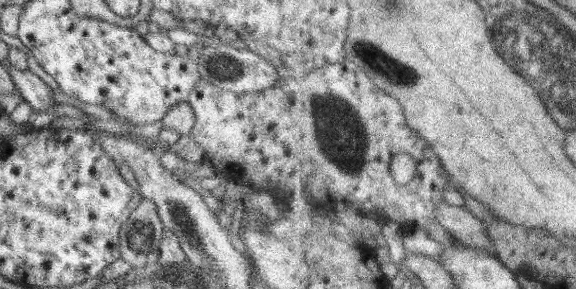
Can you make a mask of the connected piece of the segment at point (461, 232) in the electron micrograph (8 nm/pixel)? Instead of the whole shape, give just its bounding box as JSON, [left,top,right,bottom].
[437,201,499,256]

